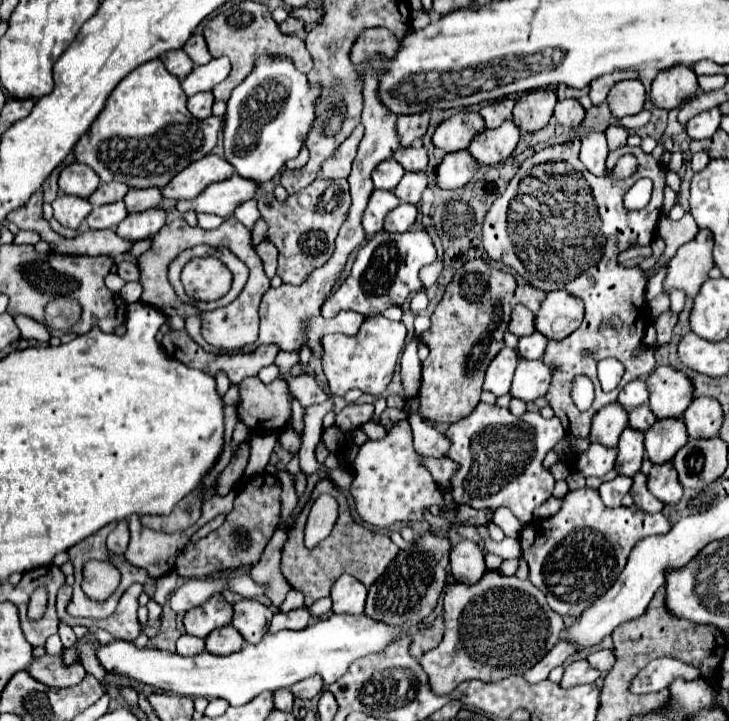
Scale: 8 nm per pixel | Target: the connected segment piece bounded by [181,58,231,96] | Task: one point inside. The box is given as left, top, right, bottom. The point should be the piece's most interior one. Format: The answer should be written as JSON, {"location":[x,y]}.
{"location":[206,77]}

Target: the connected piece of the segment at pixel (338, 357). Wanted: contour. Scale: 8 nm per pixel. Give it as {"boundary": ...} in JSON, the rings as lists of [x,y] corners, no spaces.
{"boundary":[[[383,316],[367,318],[357,336],[345,334],[327,334],[323,336],[323,372],[329,382],[329,390],[335,396],[345,396],[349,390],[357,388],[371,396],[381,396],[395,372],[397,358],[405,344],[405,324],[391,322]]]}

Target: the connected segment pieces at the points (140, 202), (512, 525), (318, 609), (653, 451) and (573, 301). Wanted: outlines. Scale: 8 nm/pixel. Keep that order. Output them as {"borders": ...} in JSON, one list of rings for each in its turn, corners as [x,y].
{"borders":[[[[159,188],[129,190],[125,196],[125,206],[127,206],[127,212],[133,214],[133,212],[143,212],[143,210],[155,208],[161,204],[161,200],[163,200],[163,196],[161,196]]],[[[499,508],[499,510],[493,514],[493,522],[505,532],[505,536],[511,536],[511,538],[517,538],[517,536],[519,536],[521,522],[519,522],[507,508]]],[[[327,596],[327,598],[317,600],[309,610],[311,610],[313,616],[325,616],[325,614],[329,614],[331,612],[331,598]]],[[[681,418],[657,420],[645,432],[645,452],[653,464],[671,462],[671,458],[687,444],[687,430]]],[[[565,290],[549,292],[535,316],[535,330],[549,340],[563,340],[579,328],[581,320],[583,302],[579,298],[567,294]]]]}

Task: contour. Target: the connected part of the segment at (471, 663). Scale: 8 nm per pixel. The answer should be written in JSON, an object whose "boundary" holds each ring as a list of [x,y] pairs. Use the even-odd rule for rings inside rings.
{"boundary":[[[485,572],[473,586],[455,582],[447,588],[445,636],[437,648],[419,658],[419,664],[435,694],[451,694],[461,682],[471,678],[499,682],[535,666],[557,644],[563,626],[563,616],[547,606],[543,592],[531,580]],[[527,622],[533,628],[527,628]]]}

